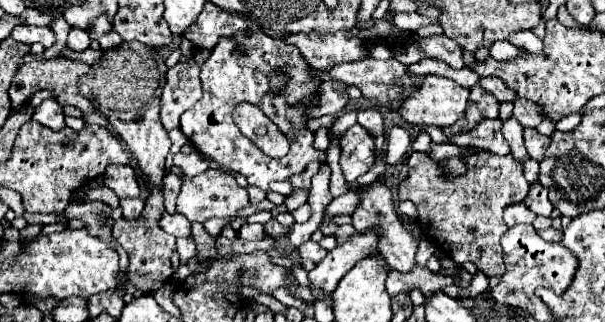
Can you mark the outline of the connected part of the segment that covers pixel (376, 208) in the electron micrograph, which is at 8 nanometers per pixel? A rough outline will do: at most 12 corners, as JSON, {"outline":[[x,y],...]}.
{"outline":[[383,181],[359,185],[359,233],[377,229],[379,253],[409,273],[421,231],[409,231]]}

